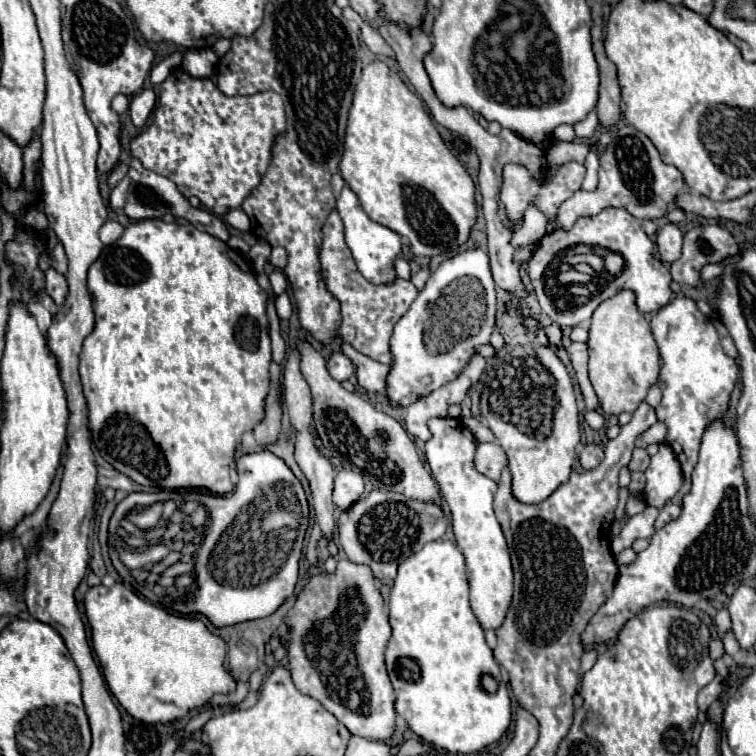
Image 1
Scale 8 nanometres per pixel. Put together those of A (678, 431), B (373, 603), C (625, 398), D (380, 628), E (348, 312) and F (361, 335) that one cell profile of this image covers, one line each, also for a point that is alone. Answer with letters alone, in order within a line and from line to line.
A
B D
C
E F

